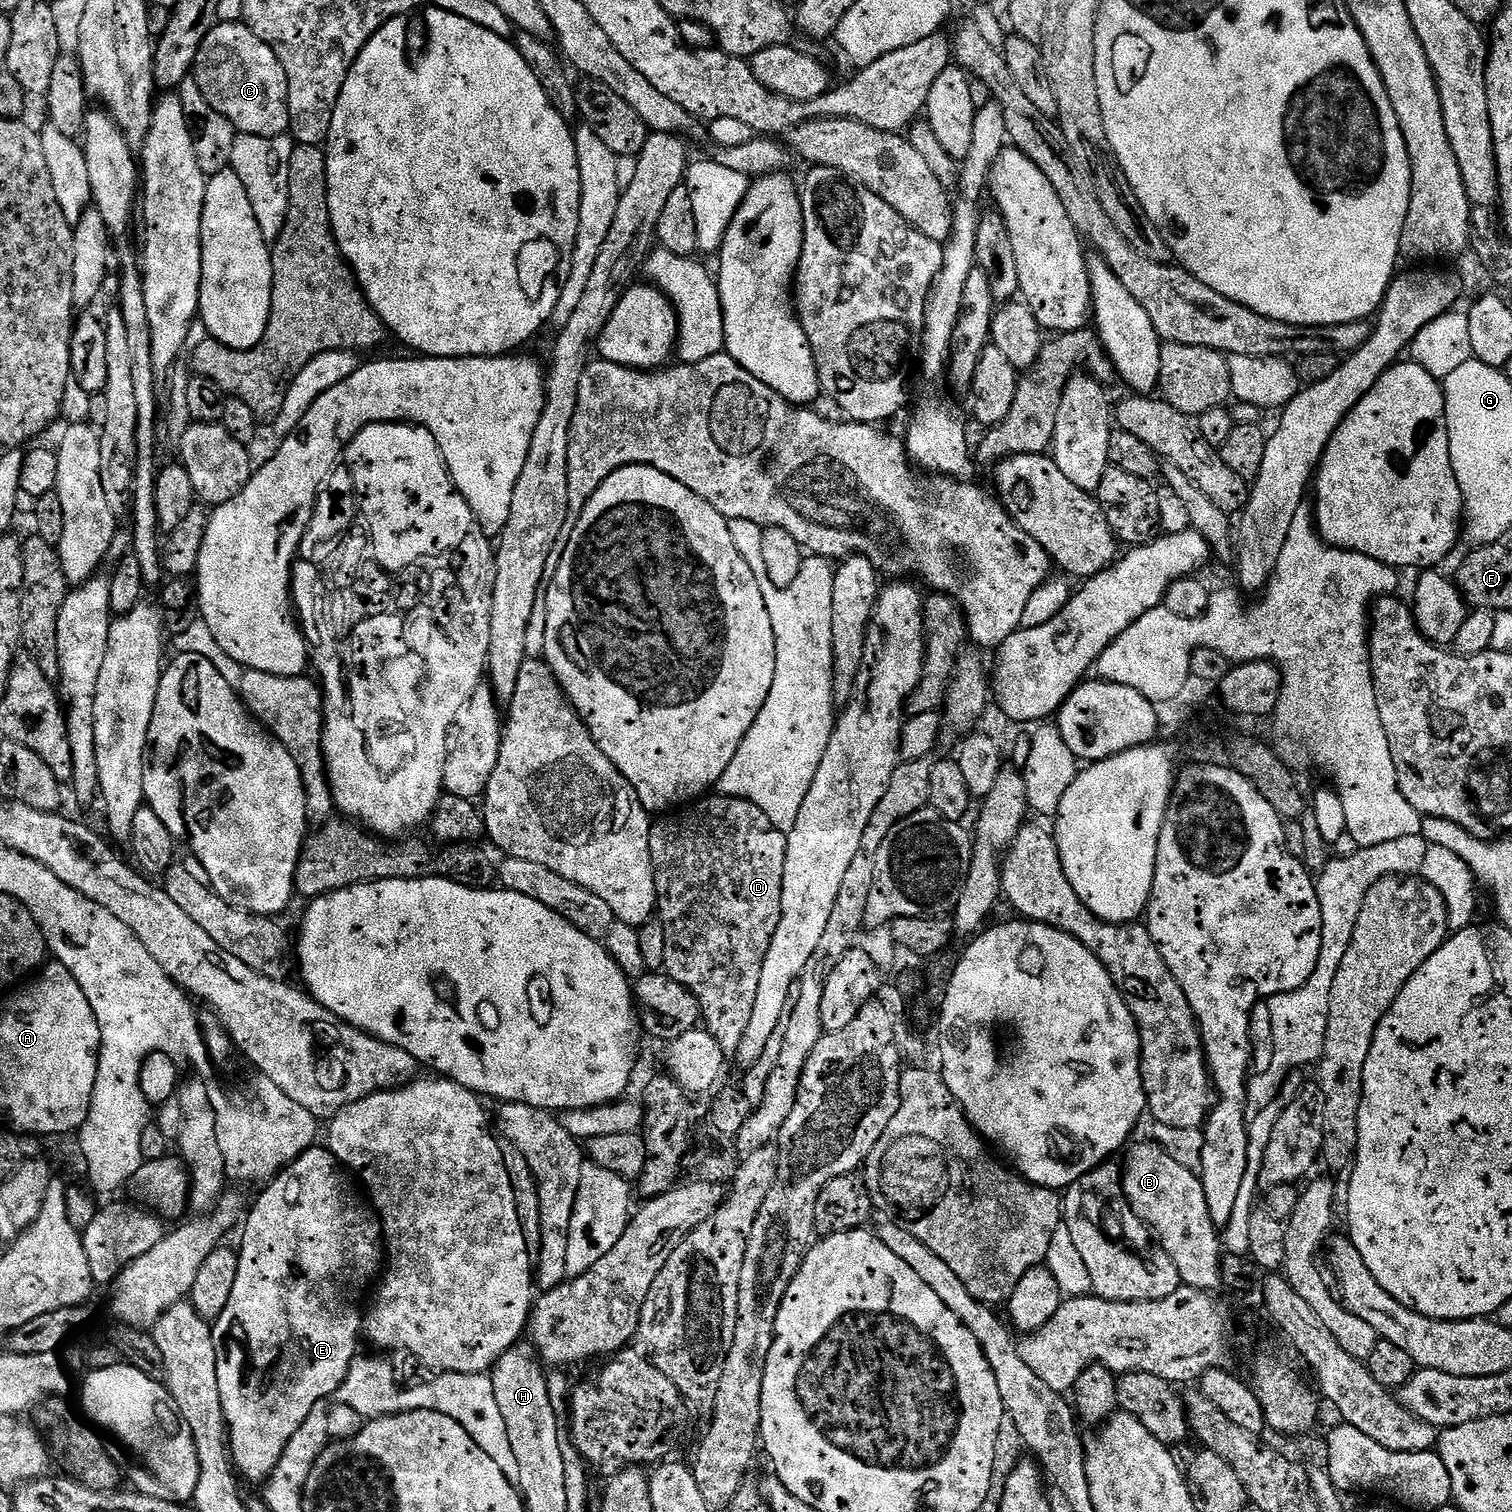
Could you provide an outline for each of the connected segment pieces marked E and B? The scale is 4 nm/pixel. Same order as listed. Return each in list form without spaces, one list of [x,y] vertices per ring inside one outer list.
[[[313,1146],[305,1150],[294,1163],[288,1165],[265,1187],[268,1189],[257,1198],[252,1213],[250,1208],[242,1224],[244,1237],[241,1238],[240,1244],[238,1243],[240,1253],[238,1278],[234,1278],[234,1290],[230,1294],[230,1302],[226,1302],[226,1310],[222,1310],[220,1317],[212,1324],[212,1337],[218,1362],[218,1394],[222,1394],[222,1410],[224,1423],[228,1426],[228,1447],[232,1463],[245,1481],[248,1479],[250,1483],[257,1486],[263,1485],[271,1476],[290,1438],[294,1438],[294,1434],[310,1418],[312,1411],[321,1407],[324,1401],[320,1400],[326,1399],[327,1396],[335,1397],[339,1393],[342,1382],[353,1371],[354,1361],[358,1356],[356,1347],[360,1344],[360,1336],[362,1340],[362,1312],[356,1309],[356,1304],[352,1301],[352,1287],[360,1288],[367,1280],[377,1279],[382,1268],[382,1261],[386,1256],[386,1249],[384,1226],[380,1223],[380,1217],[363,1199],[360,1201],[356,1197],[355,1187],[357,1188],[357,1185],[341,1171],[327,1147]]]
[[[1133,1143],[1127,1149],[1129,1152],[1124,1160],[1122,1179],[1124,1199],[1136,1217],[1148,1225],[1160,1247],[1170,1254],[1174,1266],[1178,1266],[1181,1285],[1205,1290],[1219,1289],[1222,1236],[1210,1218],[1200,1177],[1195,1171],[1174,1162],[1160,1144],[1147,1143]]]

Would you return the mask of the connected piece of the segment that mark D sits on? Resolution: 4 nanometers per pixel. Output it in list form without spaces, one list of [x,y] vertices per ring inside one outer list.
[[[708,794],[695,802],[669,811],[655,821],[650,830],[650,858],[654,866],[654,882],[656,883],[656,906],[658,919],[665,928],[665,964],[663,971],[674,982],[686,986],[690,994],[698,1000],[703,1027],[712,1035],[714,1042],[725,1054],[734,1054],[742,1042],[742,1034],[746,1034],[746,1026],[750,1026],[750,1014],[754,1011],[754,998],[758,995],[758,974],[762,974],[762,962],[766,962],[766,950],[770,950],[770,942],[774,938],[774,930],[778,930],[778,922],[782,918],[782,878],[786,866],[786,850],[788,837],[772,825],[770,818],[758,810],[749,800],[739,800],[733,796]]]

